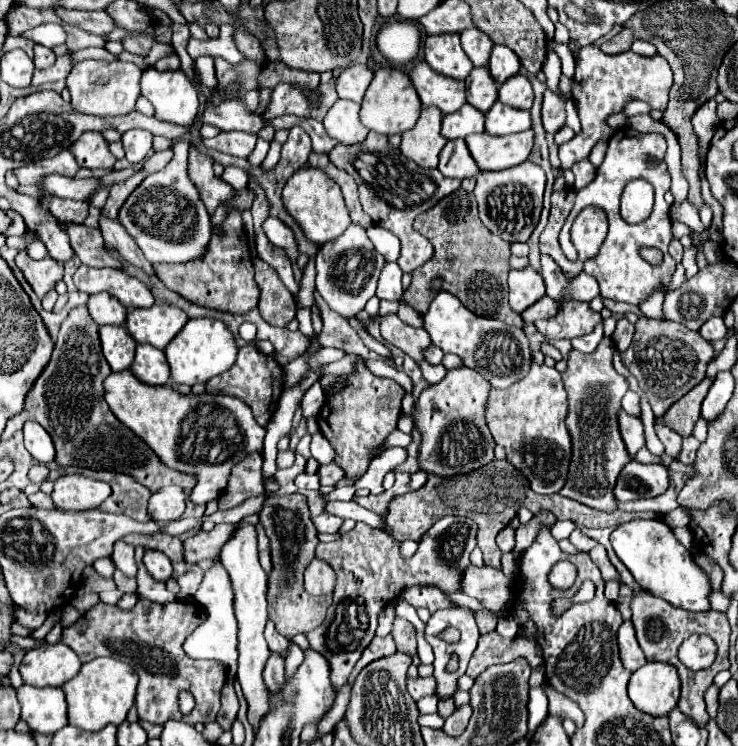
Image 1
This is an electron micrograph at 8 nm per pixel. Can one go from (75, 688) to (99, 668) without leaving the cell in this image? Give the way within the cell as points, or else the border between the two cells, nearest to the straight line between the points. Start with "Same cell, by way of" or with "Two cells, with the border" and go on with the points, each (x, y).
Same cell, by way of (87, 674)

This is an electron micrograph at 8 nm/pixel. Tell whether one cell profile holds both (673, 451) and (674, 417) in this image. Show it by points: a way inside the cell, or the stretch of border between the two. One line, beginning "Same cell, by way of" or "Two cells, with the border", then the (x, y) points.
Two cells, with the border (656, 422), (662, 425), (666, 425), (666, 427), (670, 427), (670, 429), (673, 429), (674, 431), (676, 431), (676, 433), (679, 433), (683, 438)

